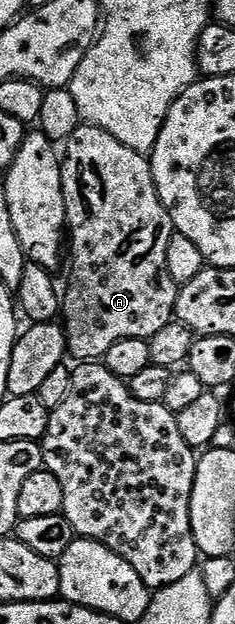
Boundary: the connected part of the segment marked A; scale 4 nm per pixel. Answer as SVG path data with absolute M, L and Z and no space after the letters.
M79 124L72 136L65 143L64 165L62 167L62 191L64 192L64 204L66 205L66 224L68 227L68 266L70 262L70 287L64 290L64 329L66 332L66 348L69 357L76 358L79 363L92 362L105 359L106 353L114 344L120 341L142 338L149 340L160 332L175 317L174 305L178 299L180 289L179 283L172 280L172 276L166 271L166 261L168 260L168 244L175 236L175 228L160 196L156 192L154 177L150 171L150 163L147 155L138 154L132 148L120 144L116 136L104 132L98 126Z

